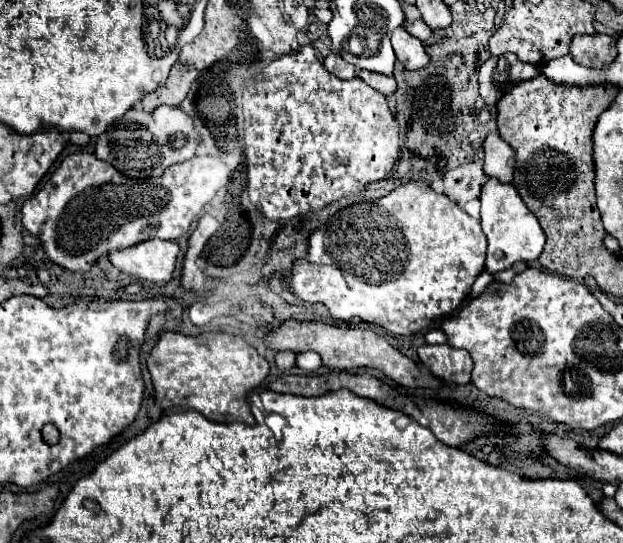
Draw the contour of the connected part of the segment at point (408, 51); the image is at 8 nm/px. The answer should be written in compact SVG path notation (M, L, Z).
M402 26L392 32L392 48L396 52L398 62L406 70L422 70L430 64L430 56L424 50L424 44L410 36Z

